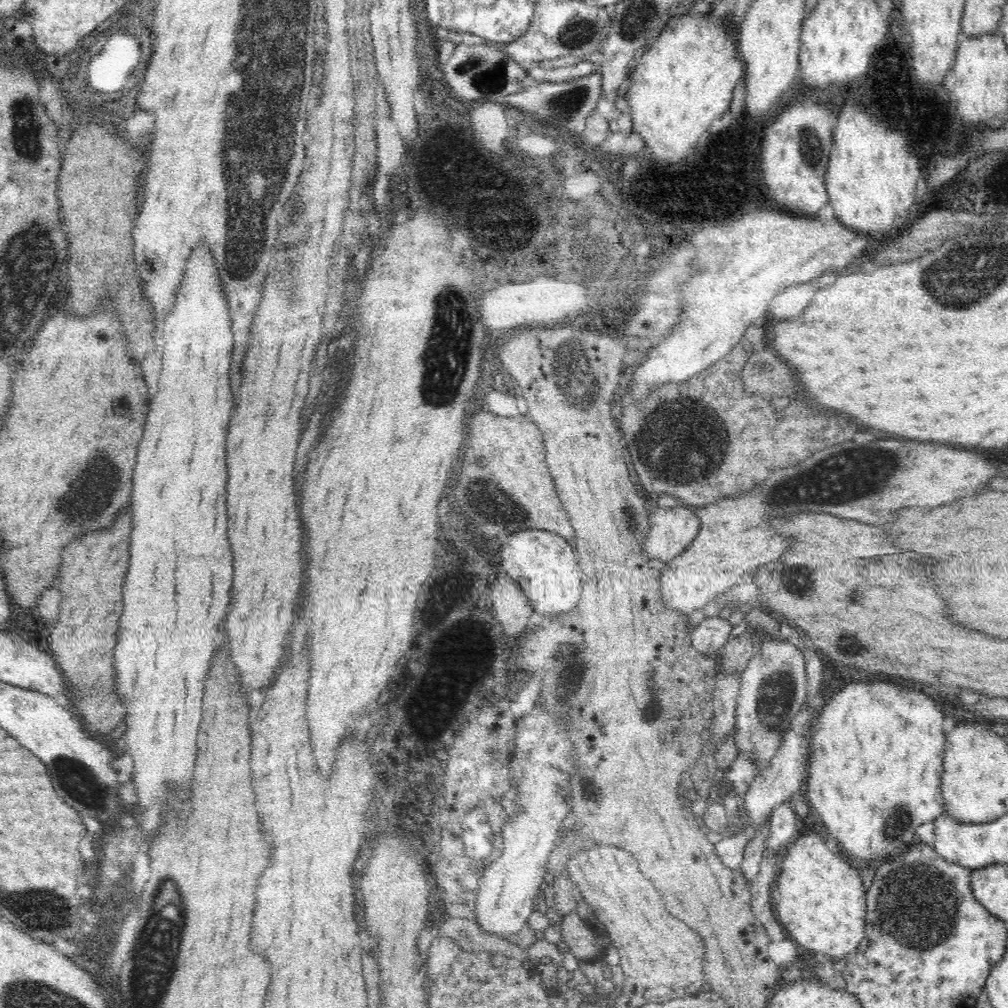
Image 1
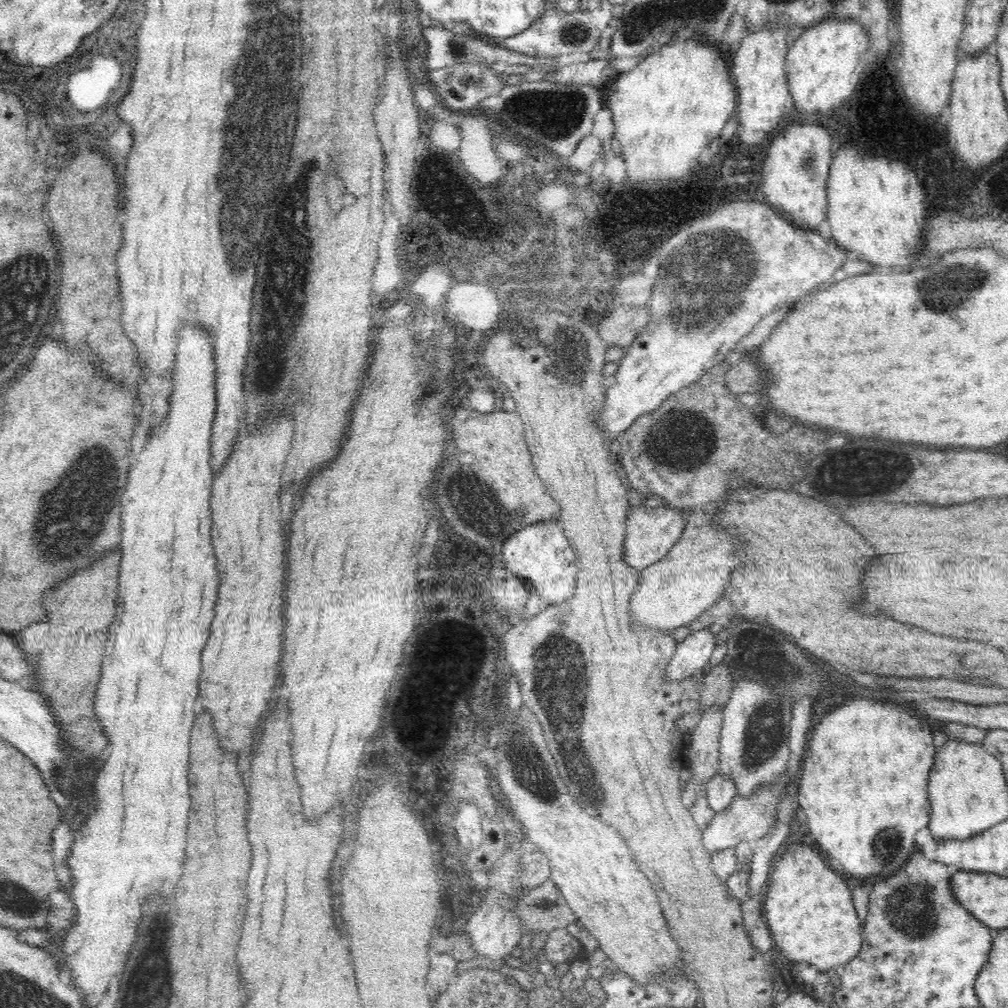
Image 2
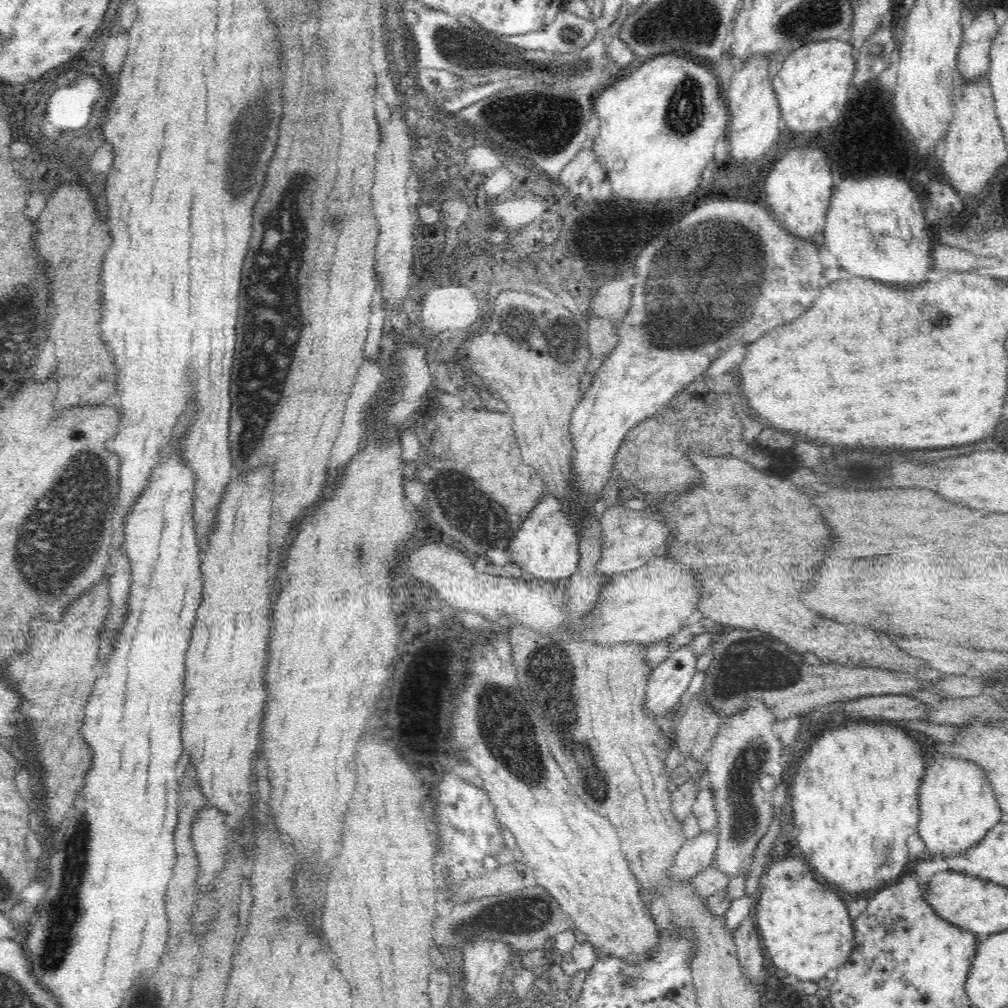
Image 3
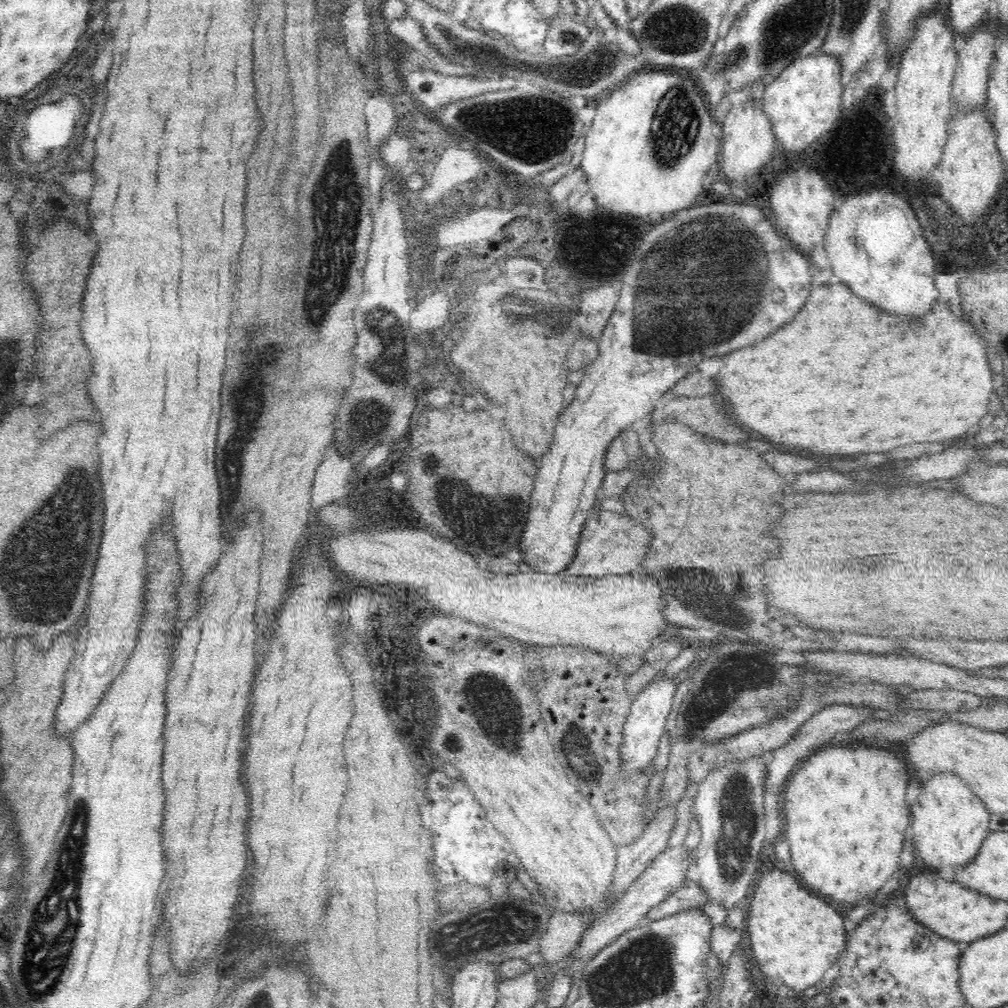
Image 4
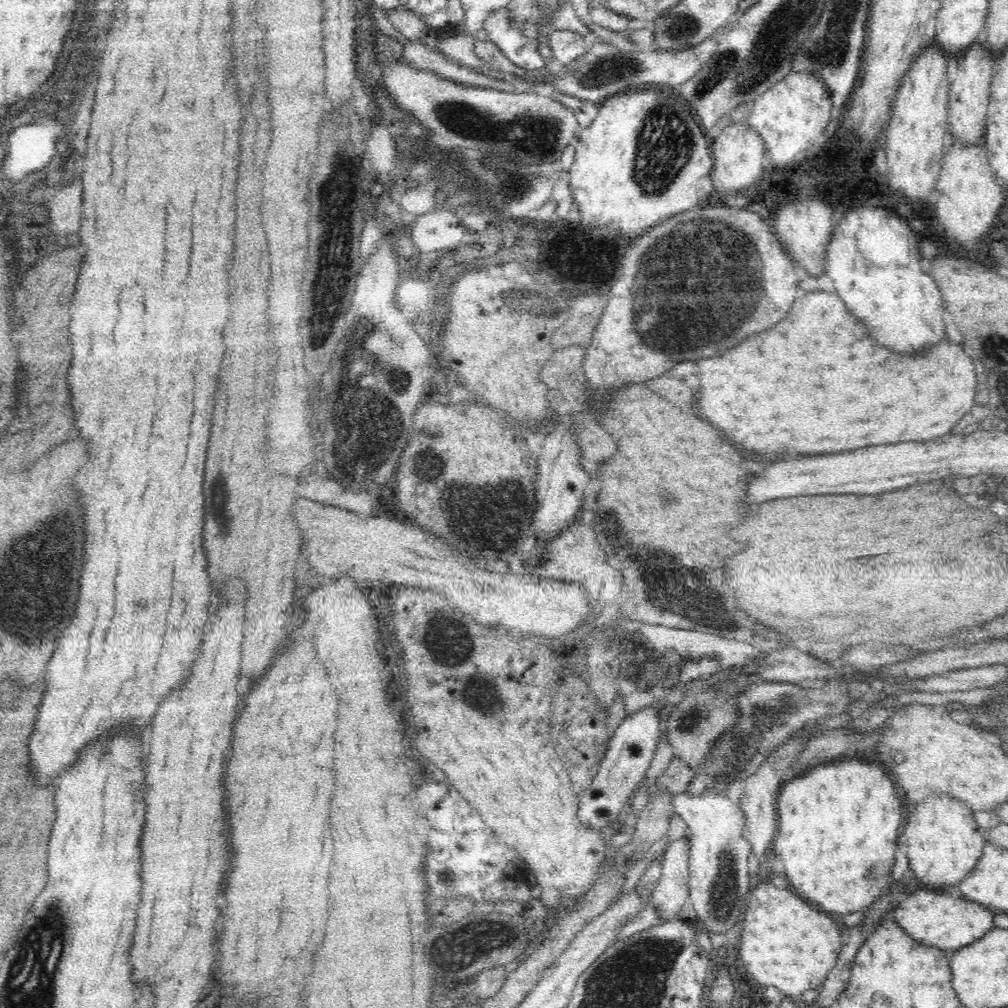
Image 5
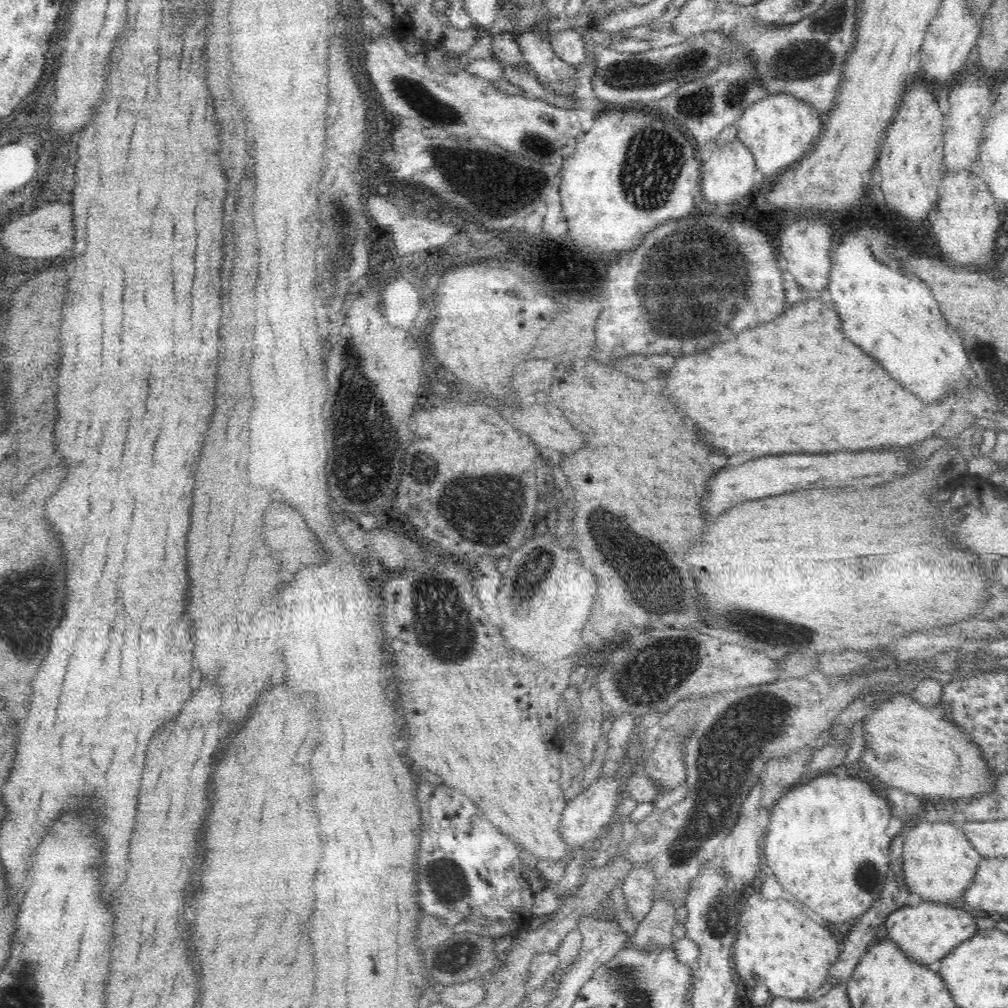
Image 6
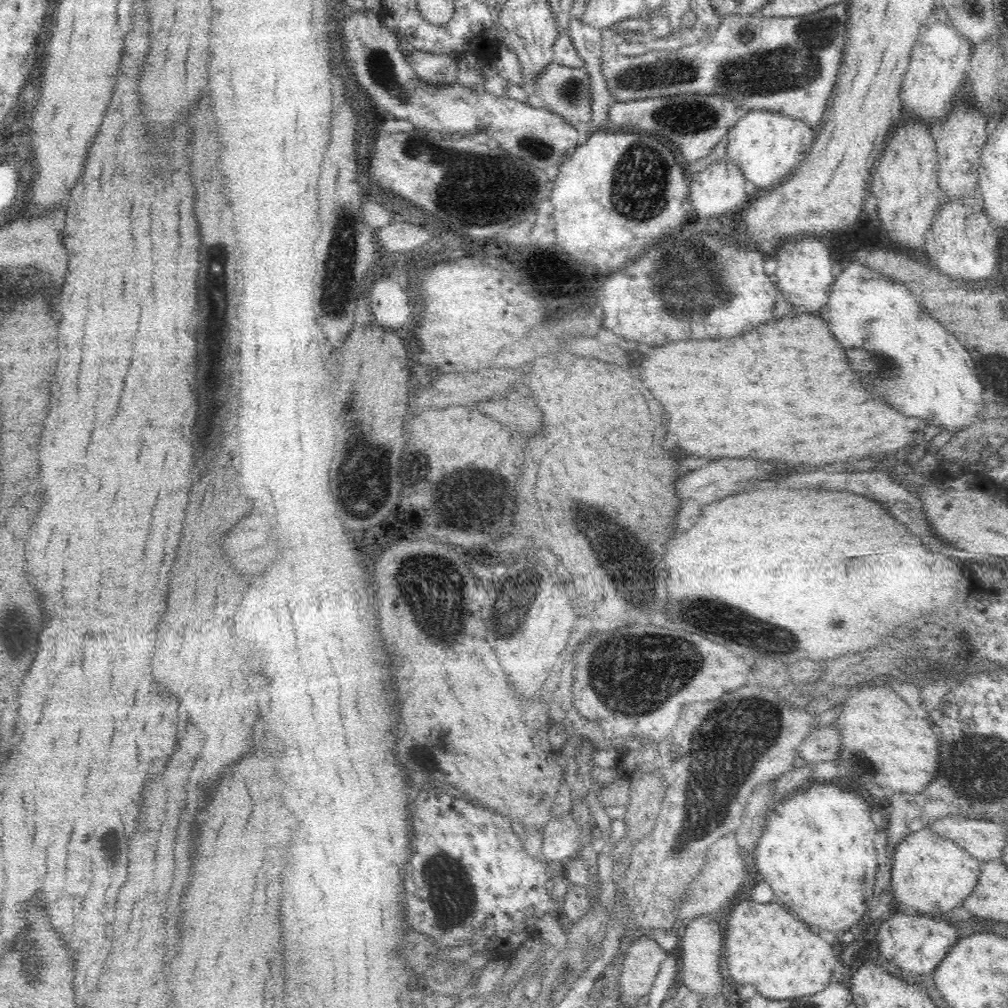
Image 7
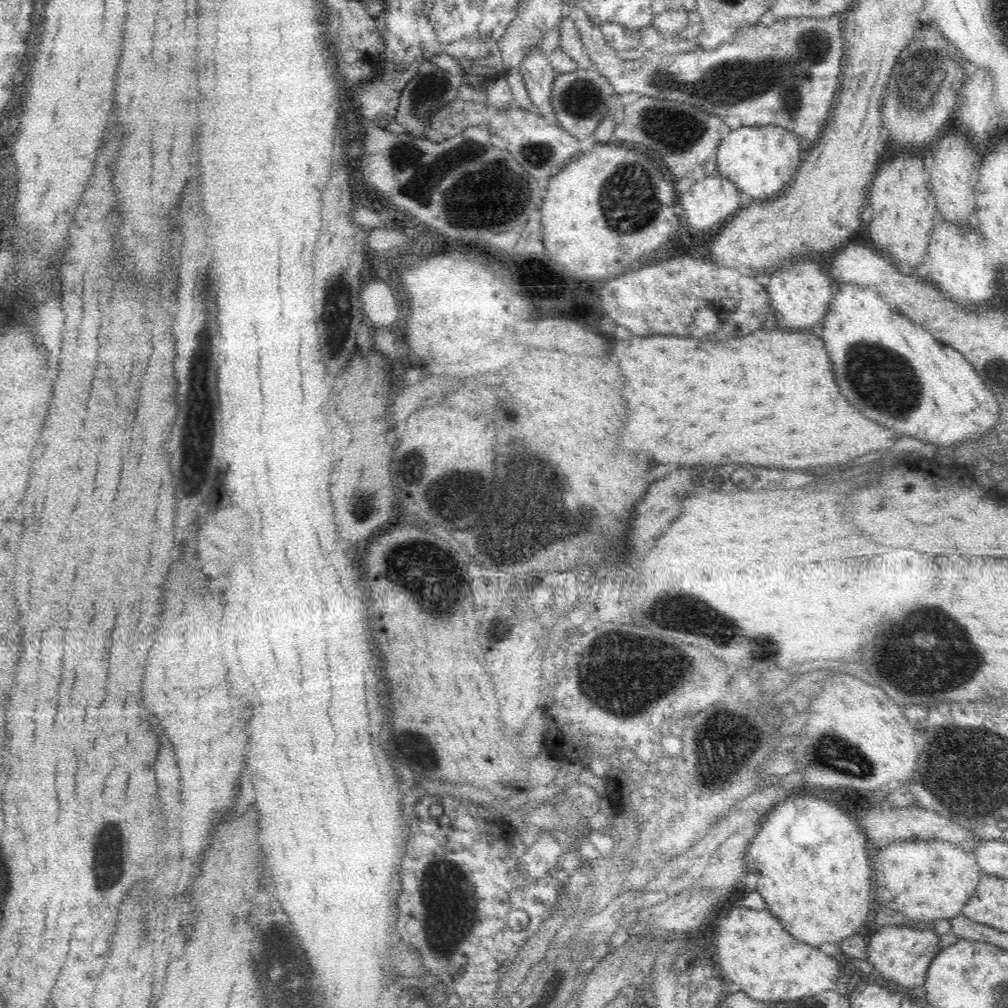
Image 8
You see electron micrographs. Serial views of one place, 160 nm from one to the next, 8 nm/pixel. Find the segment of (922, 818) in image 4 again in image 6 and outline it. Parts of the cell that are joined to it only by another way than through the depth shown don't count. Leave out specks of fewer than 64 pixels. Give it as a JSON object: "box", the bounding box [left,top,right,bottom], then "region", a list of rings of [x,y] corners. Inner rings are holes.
{"box":[902,822,983,904],"region":[[[918,822],[906,832],[902,866],[905,885],[924,902],[957,904],[974,882],[975,874],[983,859],[966,838],[964,831],[954,822]]]}

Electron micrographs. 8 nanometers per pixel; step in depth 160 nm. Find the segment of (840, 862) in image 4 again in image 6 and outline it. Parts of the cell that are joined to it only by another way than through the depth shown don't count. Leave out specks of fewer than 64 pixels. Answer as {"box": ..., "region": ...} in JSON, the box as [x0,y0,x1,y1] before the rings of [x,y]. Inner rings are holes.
{"box":[764,771,892,924],"region":[[[831,771],[827,775],[812,775],[808,779],[802,780],[801,783],[795,784],[790,790],[782,795],[777,802],[773,804],[767,814],[770,818],[770,826],[768,826],[768,832],[766,832],[766,838],[764,838],[764,858],[766,858],[766,866],[772,868],[774,876],[778,878],[778,882],[782,884],[782,888],[788,894],[792,894],[796,900],[800,900],[802,904],[806,904],[808,908],[812,908],[812,912],[816,912],[822,920],[828,920],[828,922],[834,922],[834,924],[842,924],[850,918],[858,918],[862,916],[868,908],[872,906],[872,903],[878,896],[880,896],[884,881],[886,880],[886,873],[890,864],[889,854],[890,852],[890,836],[884,832],[888,828],[888,821],[892,817],[891,805],[886,801],[886,797],[879,791],[873,791],[873,782],[863,782],[858,778],[851,776],[845,776],[840,771]]]}

